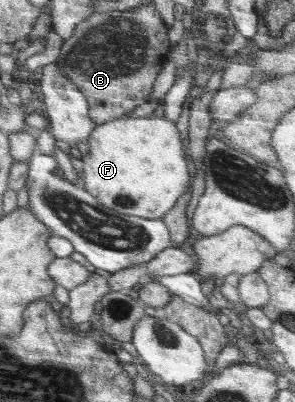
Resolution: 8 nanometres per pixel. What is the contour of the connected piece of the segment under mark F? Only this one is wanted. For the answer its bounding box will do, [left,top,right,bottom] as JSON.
[80,116,189,219]

